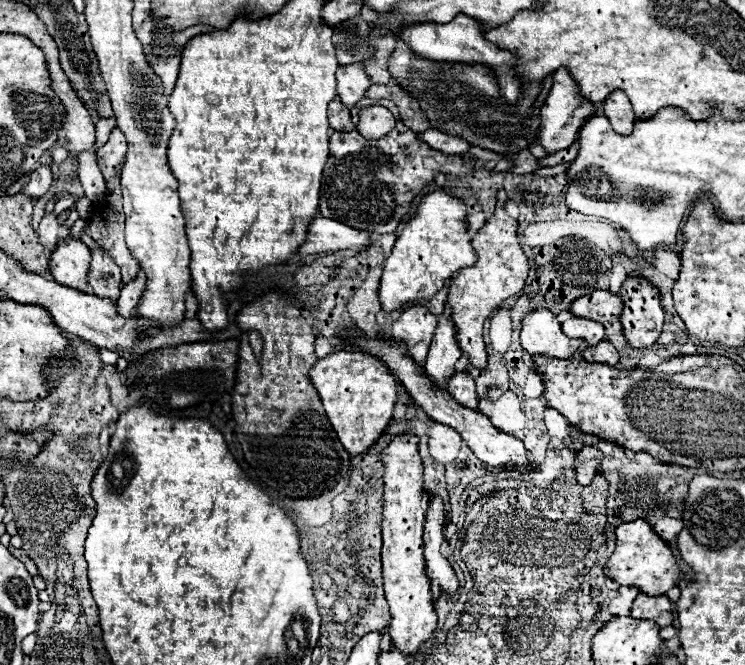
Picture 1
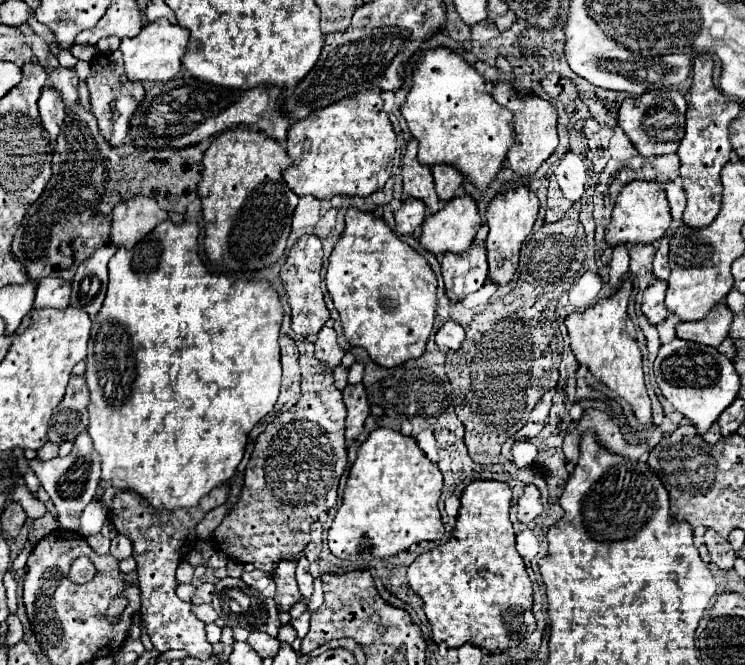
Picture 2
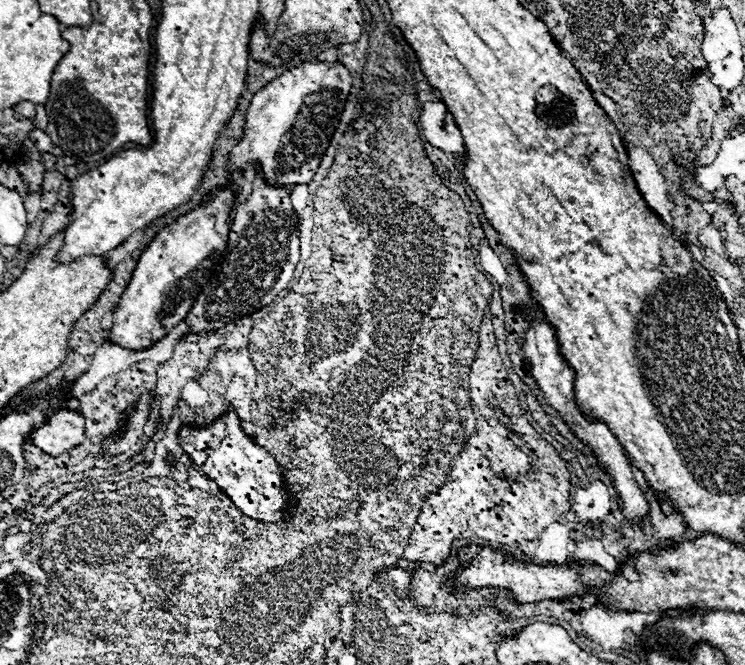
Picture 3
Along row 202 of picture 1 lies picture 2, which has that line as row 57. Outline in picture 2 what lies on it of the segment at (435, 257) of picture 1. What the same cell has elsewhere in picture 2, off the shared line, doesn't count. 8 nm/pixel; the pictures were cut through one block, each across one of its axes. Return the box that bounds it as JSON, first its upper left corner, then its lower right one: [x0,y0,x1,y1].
[400,46,514,188]

